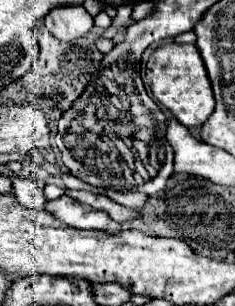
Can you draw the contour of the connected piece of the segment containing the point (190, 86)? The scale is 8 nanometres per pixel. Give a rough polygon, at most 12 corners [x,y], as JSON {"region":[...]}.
{"region":[[164,44],[146,64],[156,100],[202,126],[214,94],[194,44]]}

